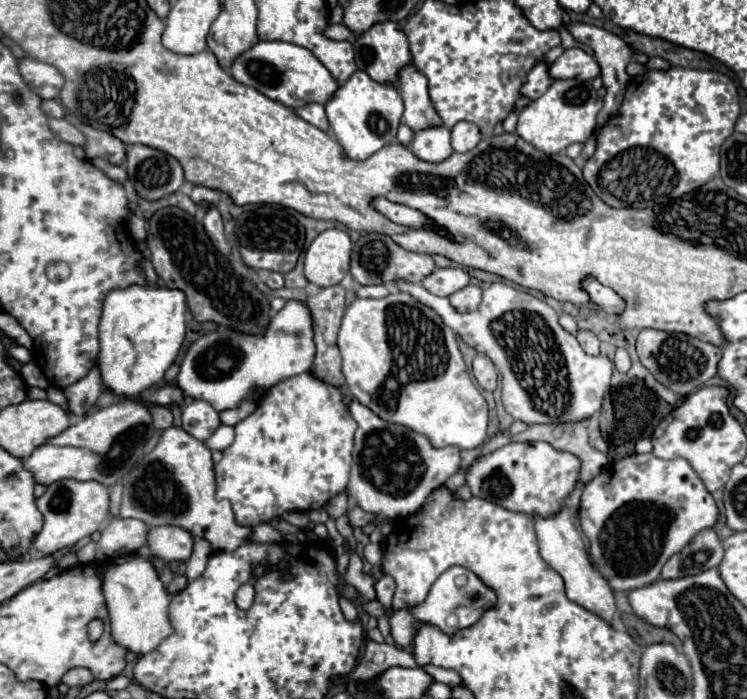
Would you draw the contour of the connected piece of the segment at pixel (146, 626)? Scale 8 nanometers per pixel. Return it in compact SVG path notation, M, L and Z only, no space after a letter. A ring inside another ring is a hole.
M131 553L127 561L109 563L101 567L99 573L101 573L101 591L105 595L105 605L111 621L111 637L117 645L141 655L153 651L165 637L173 633L173 627L167 617L169 595L149 557Z

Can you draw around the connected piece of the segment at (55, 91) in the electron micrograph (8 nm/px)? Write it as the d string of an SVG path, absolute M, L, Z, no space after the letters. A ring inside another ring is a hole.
M23 57L17 63L23 81L29 85L33 93L37 93L43 99L55 99L59 95L65 79L53 65L35 61L31 57Z

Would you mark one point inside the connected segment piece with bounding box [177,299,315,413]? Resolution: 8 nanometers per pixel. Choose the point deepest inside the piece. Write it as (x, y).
(222, 367)

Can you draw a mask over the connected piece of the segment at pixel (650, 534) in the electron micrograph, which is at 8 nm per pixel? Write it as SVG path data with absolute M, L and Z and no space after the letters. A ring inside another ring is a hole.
M653 453L629 455L589 481L581 495L579 519L591 541L591 561L607 579L613 591L633 591L659 579L661 567L673 553L679 553L701 529L711 529L719 521L715 499L705 489L693 467L685 459L661 459Z

